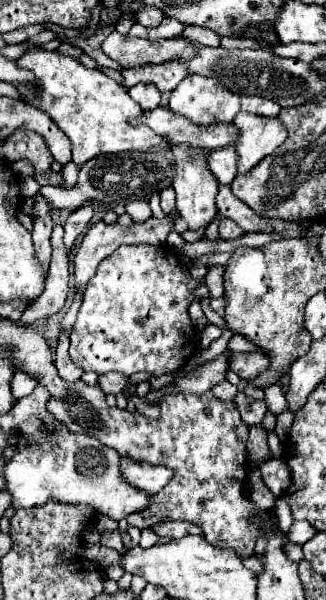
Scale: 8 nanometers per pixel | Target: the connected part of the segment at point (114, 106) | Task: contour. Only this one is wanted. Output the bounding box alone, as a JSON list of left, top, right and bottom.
[16,47,170,165]

